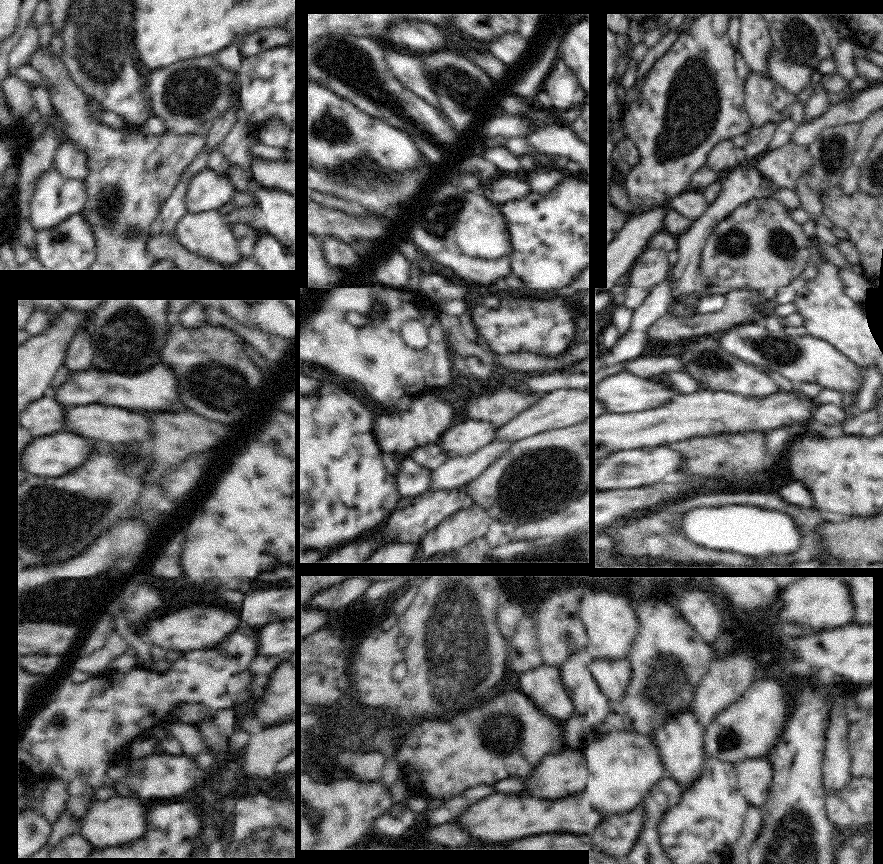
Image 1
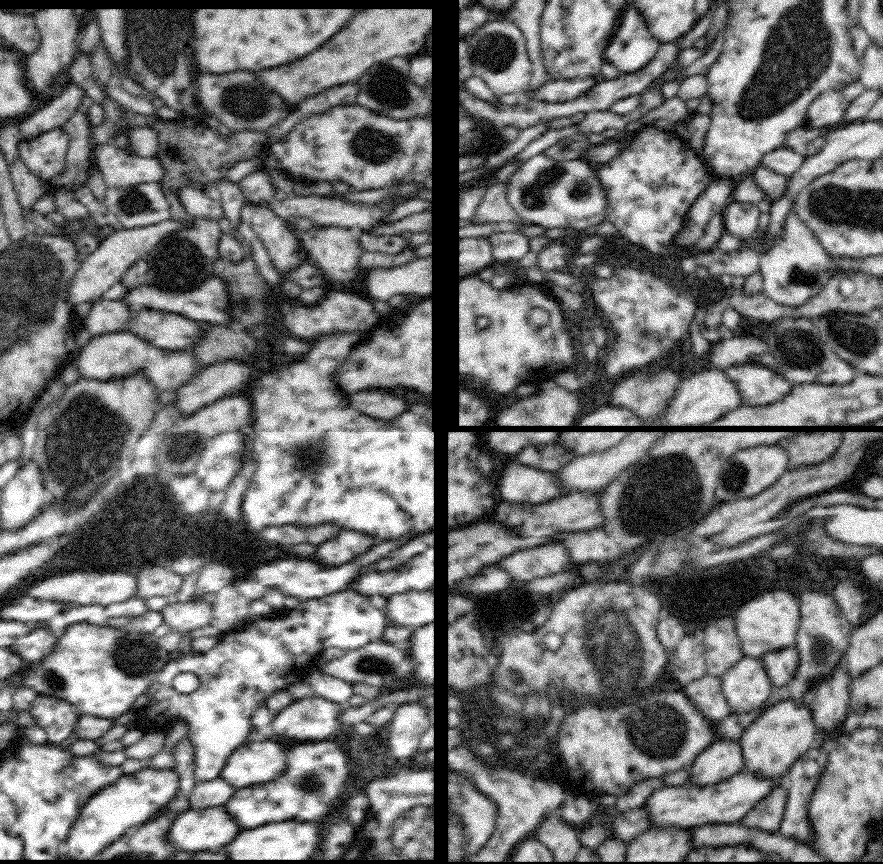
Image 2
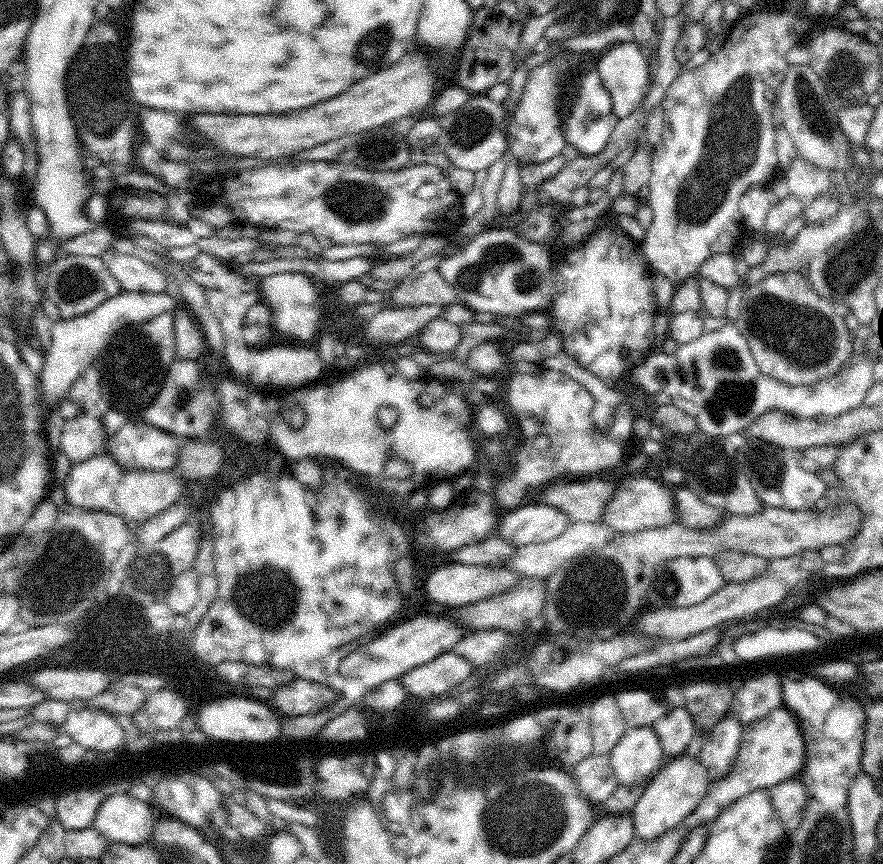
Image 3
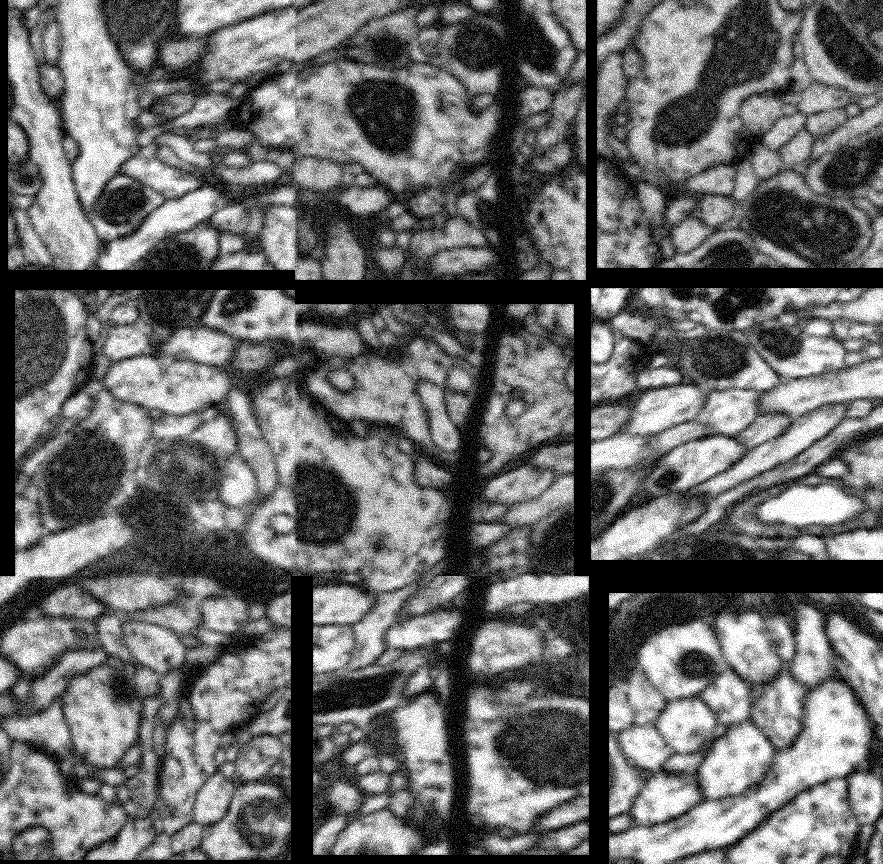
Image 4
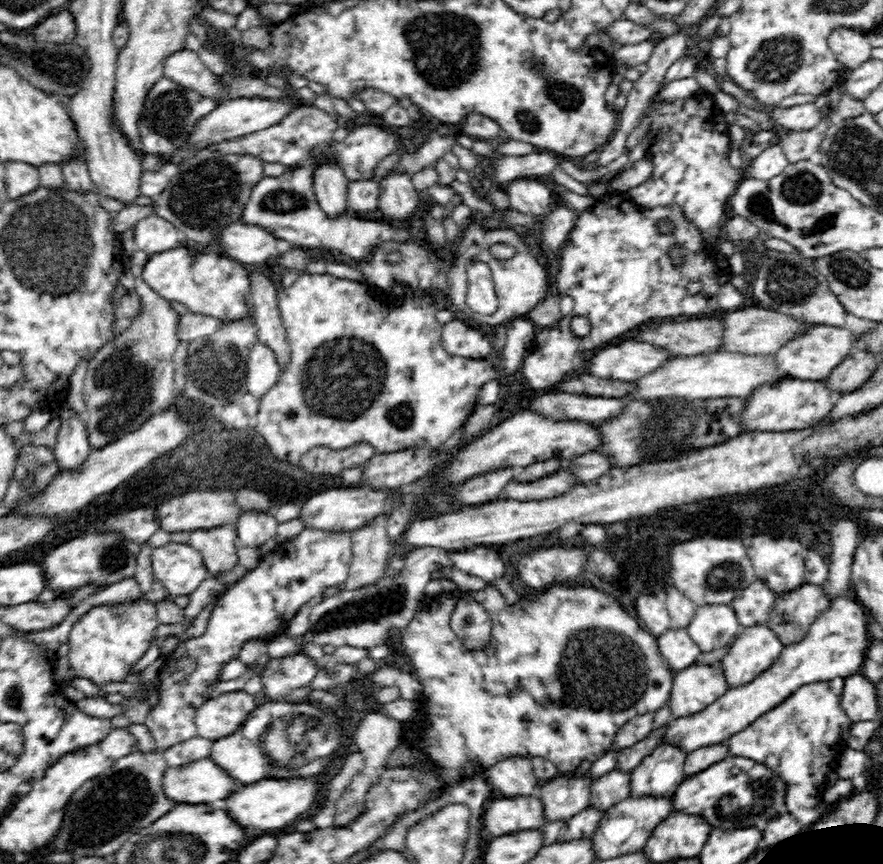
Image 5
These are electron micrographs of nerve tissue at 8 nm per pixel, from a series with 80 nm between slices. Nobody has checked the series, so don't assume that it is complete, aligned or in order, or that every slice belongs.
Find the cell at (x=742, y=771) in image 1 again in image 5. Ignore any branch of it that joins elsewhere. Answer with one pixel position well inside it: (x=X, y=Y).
(x=861, y=702)

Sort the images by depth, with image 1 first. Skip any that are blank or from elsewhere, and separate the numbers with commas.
1, 2, 3, 4, 5

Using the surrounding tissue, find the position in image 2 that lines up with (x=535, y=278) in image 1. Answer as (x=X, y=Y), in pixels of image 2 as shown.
(x=637, y=226)

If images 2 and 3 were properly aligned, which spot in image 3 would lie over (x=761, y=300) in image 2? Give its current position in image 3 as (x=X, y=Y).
(x=692, y=417)

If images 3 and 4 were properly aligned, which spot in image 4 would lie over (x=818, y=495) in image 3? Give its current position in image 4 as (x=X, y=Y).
(x=847, y=359)

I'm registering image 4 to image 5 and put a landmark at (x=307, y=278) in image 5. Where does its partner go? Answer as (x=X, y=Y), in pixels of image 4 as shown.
(x=279, y=379)

